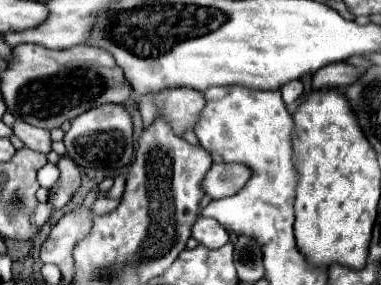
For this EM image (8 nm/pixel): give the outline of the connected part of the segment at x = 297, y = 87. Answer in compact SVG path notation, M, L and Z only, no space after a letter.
M295 80L285 84L280 90L282 98L285 104L288 106L303 94L304 85L301 80Z

